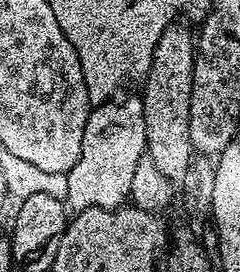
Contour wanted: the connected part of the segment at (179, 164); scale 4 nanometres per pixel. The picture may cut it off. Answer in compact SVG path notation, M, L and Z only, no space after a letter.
M172 24L165 28L157 48L153 52L151 67L147 77L141 83L143 115L145 116L145 140L147 141L146 157L153 160L153 165L171 182L182 184L193 161L193 151L189 140L189 104L193 92L193 72L197 53L197 38L187 26Z

